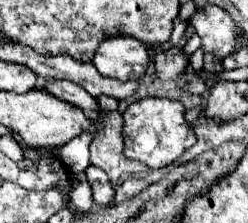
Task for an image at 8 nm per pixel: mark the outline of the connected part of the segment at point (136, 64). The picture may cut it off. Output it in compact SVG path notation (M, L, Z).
M107 37L99 43L93 57L93 65L105 77L119 81L137 81L143 77L149 65L149 53L147 47L133 37Z

